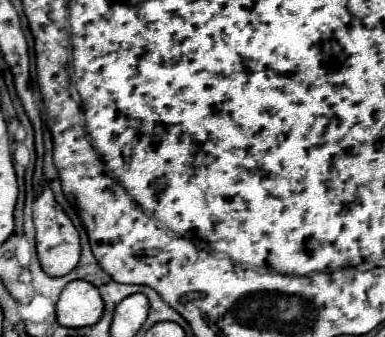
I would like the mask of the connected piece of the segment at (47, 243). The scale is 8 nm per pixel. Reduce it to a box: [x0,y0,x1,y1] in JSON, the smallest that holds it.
[32,188,80,276]

